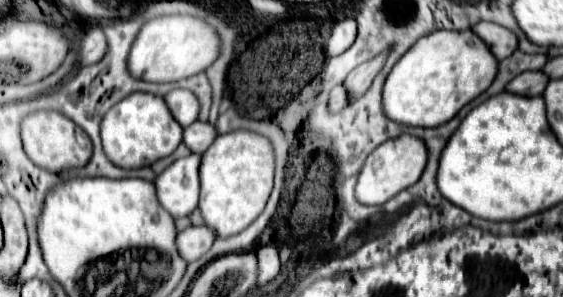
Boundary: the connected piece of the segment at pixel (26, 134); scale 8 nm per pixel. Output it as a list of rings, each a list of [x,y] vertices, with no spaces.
[[[37,110],[31,112],[23,118],[21,122],[21,138],[23,138],[23,148],[27,156],[41,168],[49,172],[59,172],[65,168],[79,168],[85,166],[91,158],[93,146],[83,128],[73,124],[65,114],[55,112],[55,110]]]

